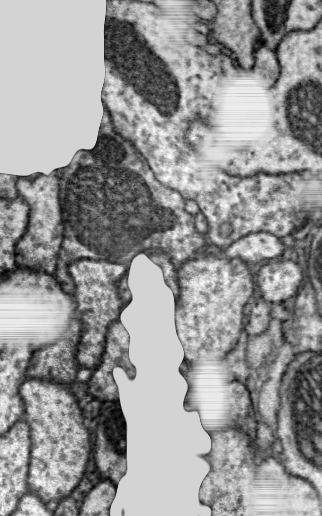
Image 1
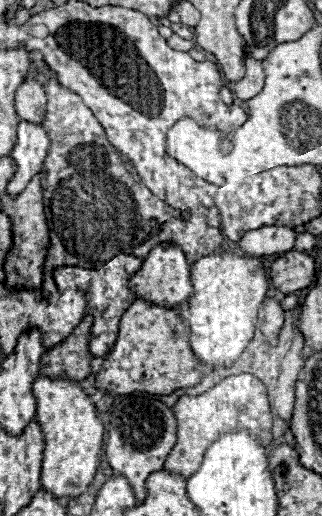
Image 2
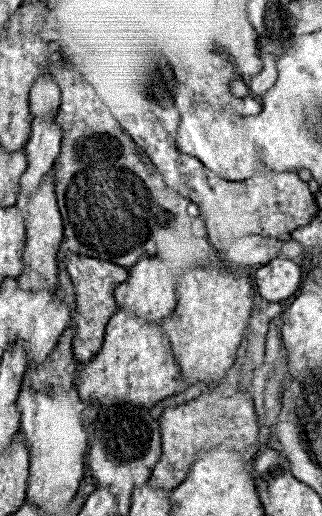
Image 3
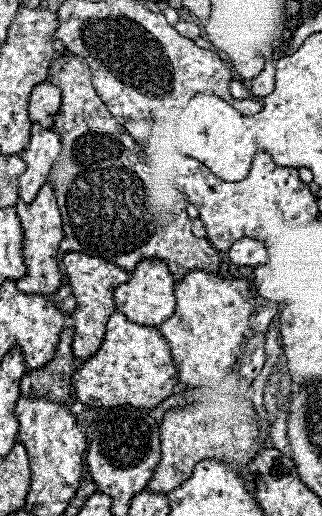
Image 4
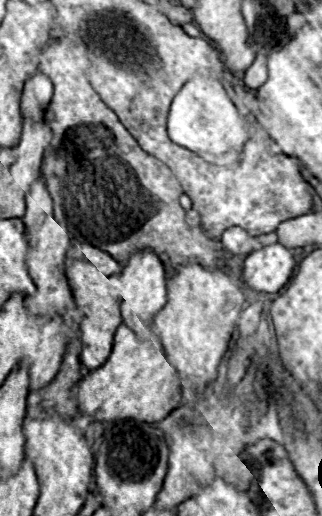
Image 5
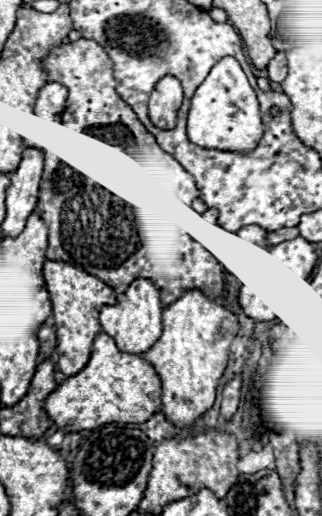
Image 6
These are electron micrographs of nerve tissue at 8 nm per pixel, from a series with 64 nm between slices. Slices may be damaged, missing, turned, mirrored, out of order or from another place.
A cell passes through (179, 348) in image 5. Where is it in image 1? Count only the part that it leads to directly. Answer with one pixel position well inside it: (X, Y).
(208, 318)

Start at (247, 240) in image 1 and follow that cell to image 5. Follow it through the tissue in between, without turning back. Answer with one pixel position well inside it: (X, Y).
(236, 240)

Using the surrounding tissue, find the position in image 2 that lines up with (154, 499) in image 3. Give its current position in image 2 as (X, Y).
(168, 491)

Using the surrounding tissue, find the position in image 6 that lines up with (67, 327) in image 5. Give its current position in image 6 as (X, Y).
(44, 335)

